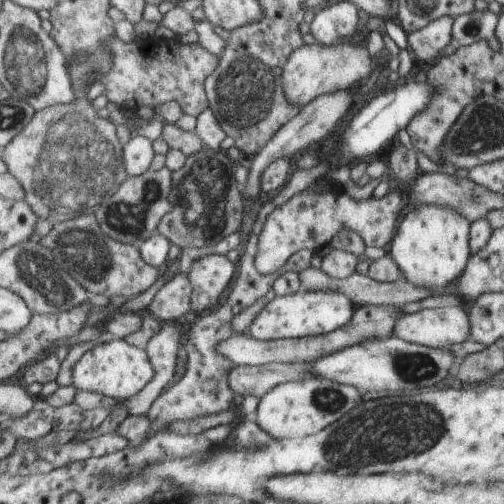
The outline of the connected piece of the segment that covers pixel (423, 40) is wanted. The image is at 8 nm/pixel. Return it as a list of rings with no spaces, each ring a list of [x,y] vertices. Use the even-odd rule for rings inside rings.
[[[443,16],[429,22],[424,28],[407,33],[410,48],[417,59],[424,62],[433,62],[439,58],[440,52],[450,44],[454,38],[452,24],[455,21],[451,16]]]

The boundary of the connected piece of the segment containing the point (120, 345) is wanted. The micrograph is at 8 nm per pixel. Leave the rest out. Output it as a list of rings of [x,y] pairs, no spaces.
[[[104,338],[85,352],[73,366],[73,385],[78,391],[94,391],[110,398],[112,403],[121,402],[141,391],[154,376],[147,352],[128,344],[124,339]]]

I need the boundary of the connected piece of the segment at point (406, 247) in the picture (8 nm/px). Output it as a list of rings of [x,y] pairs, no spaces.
[[[420,205],[408,209],[398,229],[390,254],[397,262],[402,276],[417,288],[426,287],[431,292],[448,286],[456,280],[472,256],[468,250],[468,219],[456,209],[442,205]]]

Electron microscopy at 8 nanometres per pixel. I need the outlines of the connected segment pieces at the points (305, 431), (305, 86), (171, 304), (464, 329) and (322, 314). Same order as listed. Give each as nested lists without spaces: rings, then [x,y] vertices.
[[[308,376],[301,381],[279,384],[264,396],[252,419],[262,430],[276,438],[304,438],[316,434],[330,426],[332,422],[340,421],[356,407],[360,392],[355,386],[316,376]]]
[[[340,42],[335,45],[323,45],[320,43],[307,44],[297,49],[289,58],[286,68],[283,72],[283,91],[285,92],[287,99],[291,103],[298,103],[300,108],[312,102],[316,97],[320,97],[323,94],[333,93],[340,89],[349,89],[350,86],[354,86],[360,78],[368,76],[370,72],[370,66],[372,66],[372,58],[366,50],[367,43],[350,43]]]
[[[180,274],[157,292],[148,309],[162,323],[178,320],[190,310],[190,294],[193,287],[187,274]]]
[[[447,306],[406,313],[395,325],[393,336],[430,348],[449,349],[471,338],[468,307]]]
[[[299,290],[291,295],[276,295],[247,330],[250,337],[263,341],[318,336],[348,325],[354,313],[351,298],[340,291]]]

